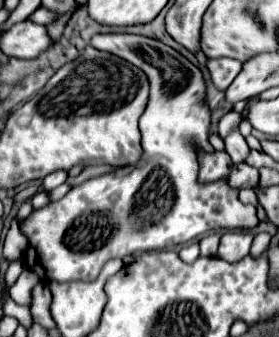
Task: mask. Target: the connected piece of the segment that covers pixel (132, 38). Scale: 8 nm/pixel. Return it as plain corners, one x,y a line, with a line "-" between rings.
96,34
96,38
92,38
92,46
98,48
98,50
106,50
106,52
112,52
124,60
128,60
130,64
138,66
140,70
146,72
148,80
150,80
150,100
148,100
148,106
144,110
144,114
140,116
140,132
142,132
142,158
132,164
132,166
124,166
124,168
118,168
116,172
110,172
110,174
104,174
104,176
98,176
98,178
92,178
92,180
86,180
84,184
80,186
74,186
64,198
44,206
44,208
38,208
34,210
26,220
20,222
20,230
28,236
30,240
30,246
24,254
24,262
30,270
38,270
38,276
40,280
54,280
54,282
70,282
70,280
96,280
96,276
100,274
102,266
110,260
110,258
124,258
128,254
134,254
134,252
146,252
146,250
162,250
162,248
168,248
168,246
176,246
176,244
184,244
188,240
192,240
194,236
198,234
204,234
208,230
214,230
214,228
254,228
256,226
256,212
254,212
254,206
246,206
238,200
238,190
236,188
230,188
226,186
226,182
212,182
212,184
200,184
196,180
198,176
198,164
196,164
196,154
194,154
195,148
206,150
206,152
214,152
209,142
210,136
210,124
211,124
211,110
202,104
202,98
206,96
206,86
204,86
204,80
202,80
202,72
192,66
190,60
186,60
182,54
178,54
174,48
158,42
158,40
152,40
152,38
146,38
146,36
136,36
136,34

